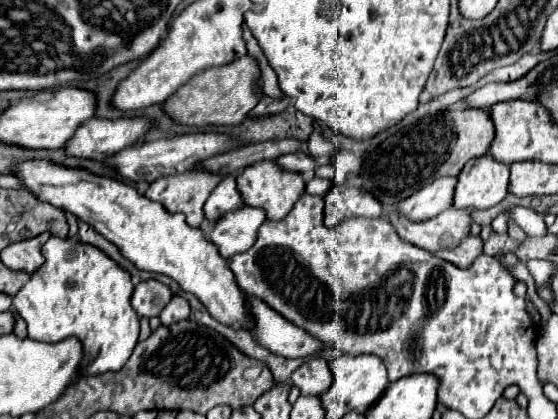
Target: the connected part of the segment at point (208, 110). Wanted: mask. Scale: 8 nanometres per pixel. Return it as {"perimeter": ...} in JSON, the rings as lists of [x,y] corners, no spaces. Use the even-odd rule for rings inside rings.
{"perimeter":[[[245,54],[227,66],[207,68],[205,72],[199,72],[195,78],[183,84],[171,98],[167,98],[165,110],[175,120],[189,126],[205,126],[205,124],[237,126],[257,106],[261,96],[263,96],[263,90],[261,90],[259,62],[253,56]]]}

